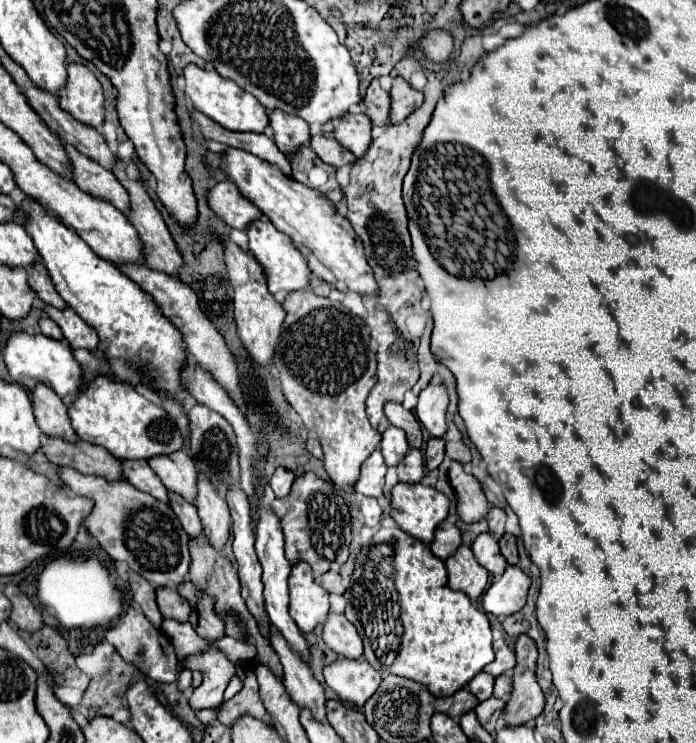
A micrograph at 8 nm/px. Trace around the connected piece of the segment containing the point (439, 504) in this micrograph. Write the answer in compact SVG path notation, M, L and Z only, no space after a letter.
M397 483L391 489L391 503L397 525L423 543L431 543L437 525L449 515L449 499L425 483Z

